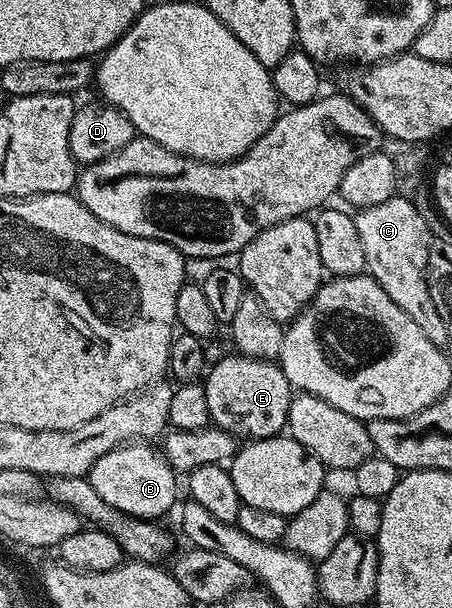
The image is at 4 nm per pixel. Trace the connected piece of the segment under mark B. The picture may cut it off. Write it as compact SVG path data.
M149 443L120 445L107 455L95 459L95 467L87 474L91 487L111 507L123 511L129 517L139 517L142 521L156 522L177 501L178 474L167 463L160 452L152 449Z

